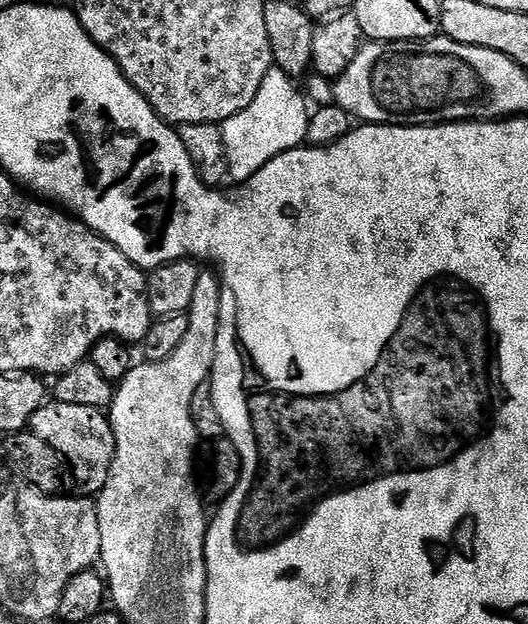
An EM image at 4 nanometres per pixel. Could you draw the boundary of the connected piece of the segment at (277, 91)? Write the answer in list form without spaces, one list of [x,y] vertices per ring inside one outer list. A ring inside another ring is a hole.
[[[271,66],[268,76],[264,76],[263,82],[260,83],[260,92],[256,92],[252,104],[248,104],[244,112],[236,112],[236,116],[221,123],[228,160],[228,175],[231,179],[235,178],[235,183],[247,182],[252,176],[256,176],[256,172],[260,172],[260,168],[264,168],[264,164],[268,164],[268,160],[289,150],[299,149],[306,142],[311,111],[306,110],[306,98],[294,86],[297,86],[295,79],[290,78],[279,66]]]

